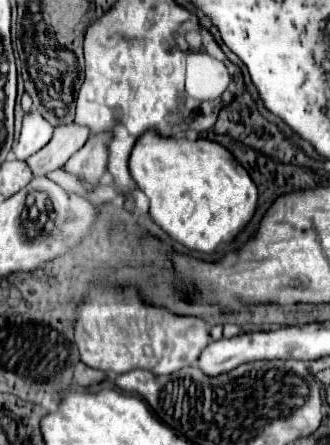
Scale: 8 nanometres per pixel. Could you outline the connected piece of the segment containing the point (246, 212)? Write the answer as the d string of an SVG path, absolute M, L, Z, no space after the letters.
M148 132L132 150L130 172L150 200L150 216L154 222L184 248L208 256L216 248L234 242L258 206L258 188L248 172L224 146L210 140L164 140Z

